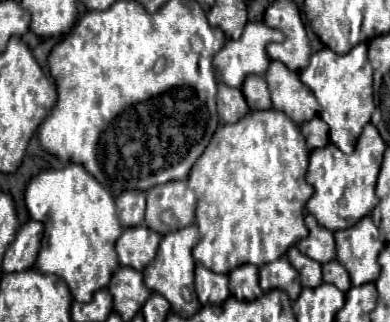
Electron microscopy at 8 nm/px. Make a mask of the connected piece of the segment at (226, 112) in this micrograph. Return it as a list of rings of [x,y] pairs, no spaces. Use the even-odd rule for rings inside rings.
[[[218,83],[216,103],[218,103],[220,123],[236,123],[242,115],[248,113],[248,105],[242,91],[236,87],[228,87],[224,83]]]

